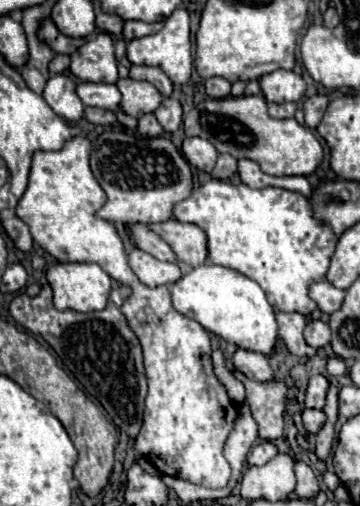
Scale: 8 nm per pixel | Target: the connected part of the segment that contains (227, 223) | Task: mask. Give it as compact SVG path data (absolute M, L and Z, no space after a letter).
M210 179L194 189L188 199L176 203L172 213L180 223L194 223L206 233L210 263L254 279L272 307L302 315L318 309L308 295L308 287L326 277L336 237L312 217L304 195L276 187L250 189L244 183Z

